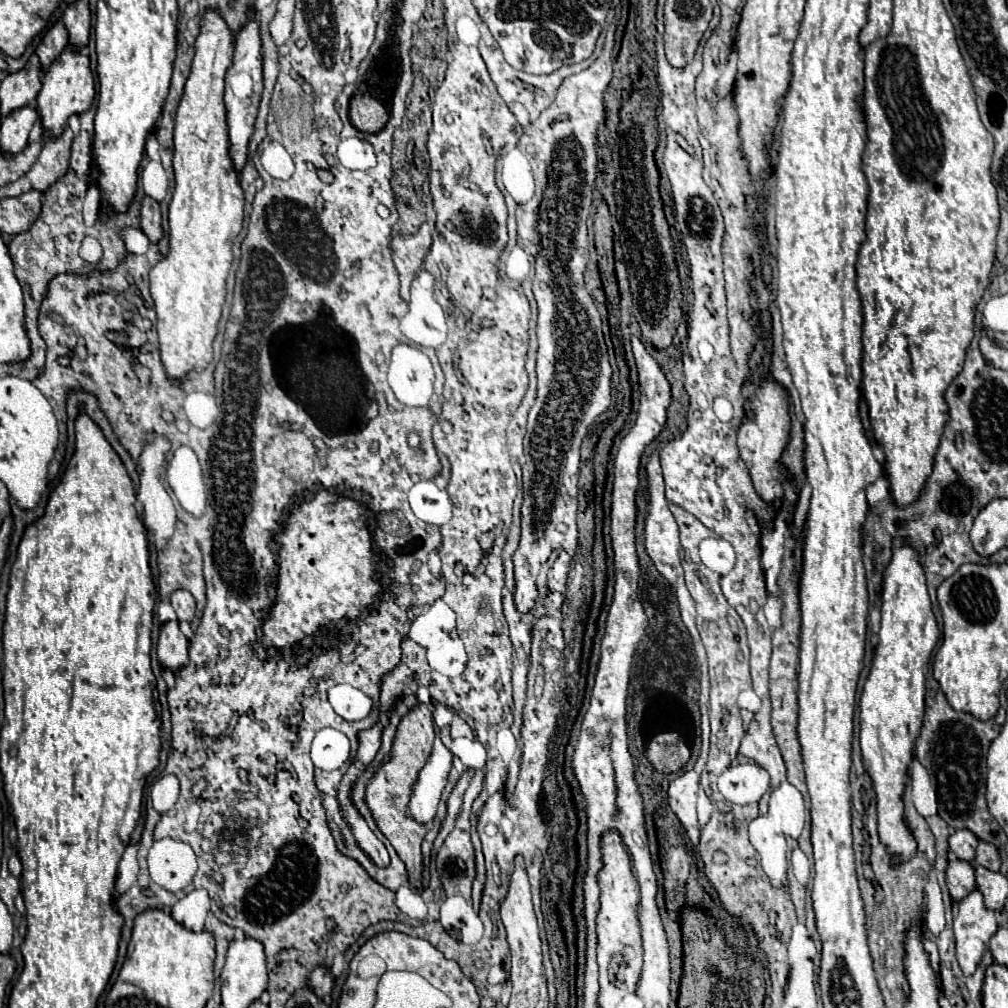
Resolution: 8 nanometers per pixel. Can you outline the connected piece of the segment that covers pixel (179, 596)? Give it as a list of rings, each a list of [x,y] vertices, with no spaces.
[[[183,589],[175,591],[171,595],[171,605],[173,605],[179,621],[193,621],[193,617],[195,617],[195,599],[189,591],[183,591]]]

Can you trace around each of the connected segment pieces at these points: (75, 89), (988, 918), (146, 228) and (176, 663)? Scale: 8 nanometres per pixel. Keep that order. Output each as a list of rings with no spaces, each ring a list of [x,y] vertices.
[[[67,45],[63,55],[59,55],[59,59],[55,59],[55,63],[49,67],[49,71],[41,77],[41,85],[43,87],[37,95],[37,111],[41,117],[41,125],[43,125],[45,137],[57,139],[65,131],[69,117],[85,113],[91,107],[91,101],[95,97],[89,57],[81,55],[71,45]]]
[[[975,889],[973,893],[969,893],[957,907],[957,913],[953,917],[953,931],[955,931],[955,943],[957,943],[957,961],[961,971],[969,977],[975,973],[983,953],[989,949],[989,939],[995,935],[995,931],[999,929],[999,923],[995,919],[993,911],[987,911],[983,905],[983,895],[979,895],[979,891]]]
[[[151,197],[143,199],[143,207],[141,207],[141,229],[149,237],[151,243],[159,243],[161,237],[163,237],[159,203],[155,199],[151,199]]]
[[[169,621],[161,627],[159,635],[159,645],[157,645],[157,659],[163,669],[179,671],[189,663],[189,653],[187,653],[189,641],[185,635],[179,631],[177,621]]]

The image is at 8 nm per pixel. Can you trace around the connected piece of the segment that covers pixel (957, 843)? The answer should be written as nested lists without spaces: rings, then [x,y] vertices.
[[[967,829],[953,831],[953,835],[949,837],[949,851],[953,851],[955,857],[961,861],[973,863],[977,843],[979,843],[979,839],[971,831],[967,831]]]

